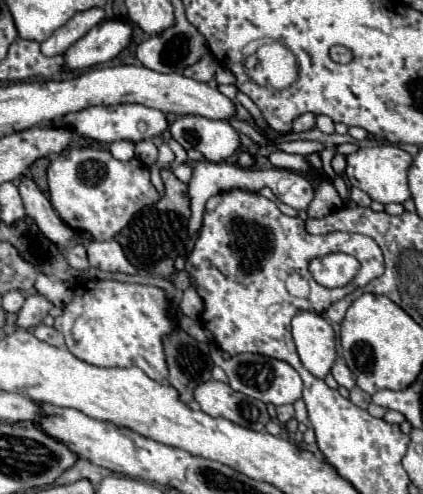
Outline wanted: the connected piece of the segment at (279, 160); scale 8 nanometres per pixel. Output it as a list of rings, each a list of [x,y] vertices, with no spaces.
[[[275,150],[275,152],[269,154],[269,160],[277,168],[303,168],[305,172],[313,172],[313,168],[307,162],[307,158],[299,156],[299,154],[287,154],[283,150]]]

